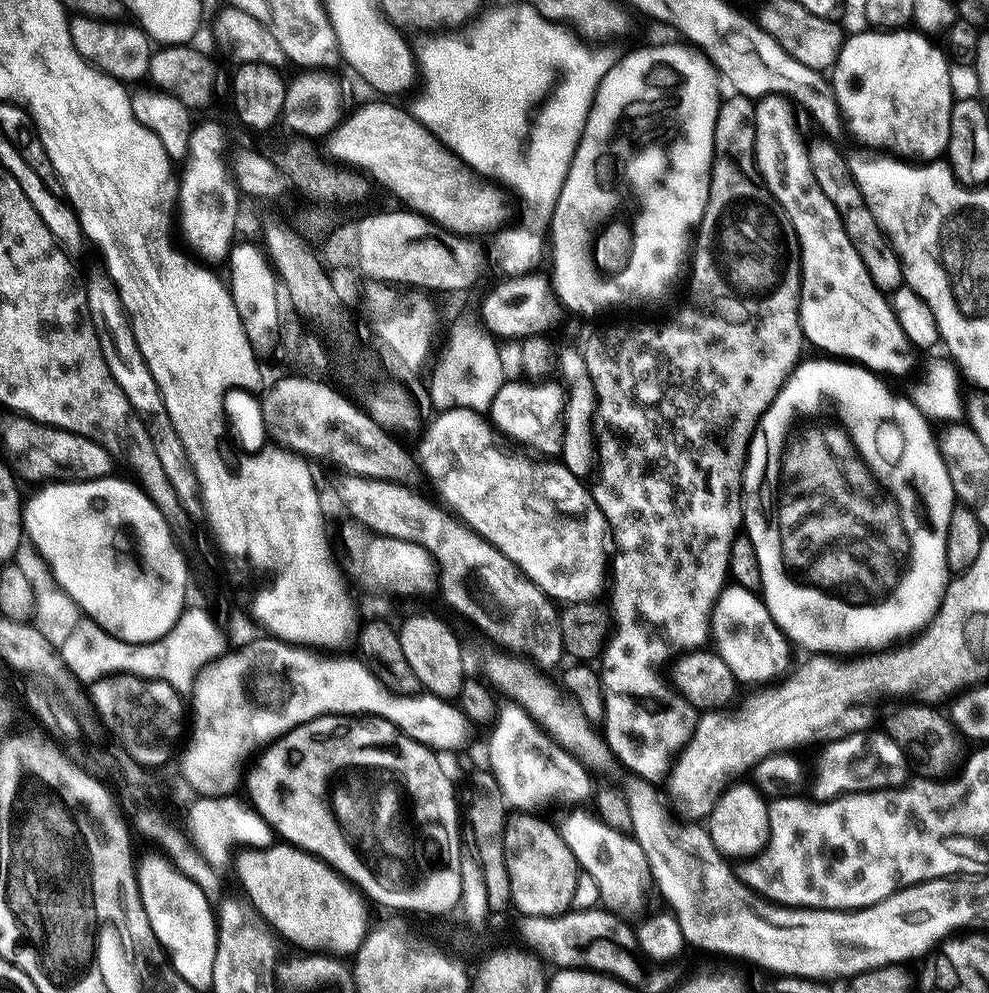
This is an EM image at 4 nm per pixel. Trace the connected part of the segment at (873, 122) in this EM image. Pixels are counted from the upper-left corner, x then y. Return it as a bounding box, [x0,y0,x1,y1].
[830,30,954,162]

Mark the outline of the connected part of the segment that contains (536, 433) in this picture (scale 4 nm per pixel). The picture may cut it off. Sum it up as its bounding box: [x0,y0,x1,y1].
[490,382,566,458]

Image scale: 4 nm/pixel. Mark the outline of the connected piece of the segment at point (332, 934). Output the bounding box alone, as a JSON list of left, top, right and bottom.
[271,842,370,958]

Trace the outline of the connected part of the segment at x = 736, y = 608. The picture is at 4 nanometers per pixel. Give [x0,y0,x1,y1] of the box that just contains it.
[710,582,789,685]

